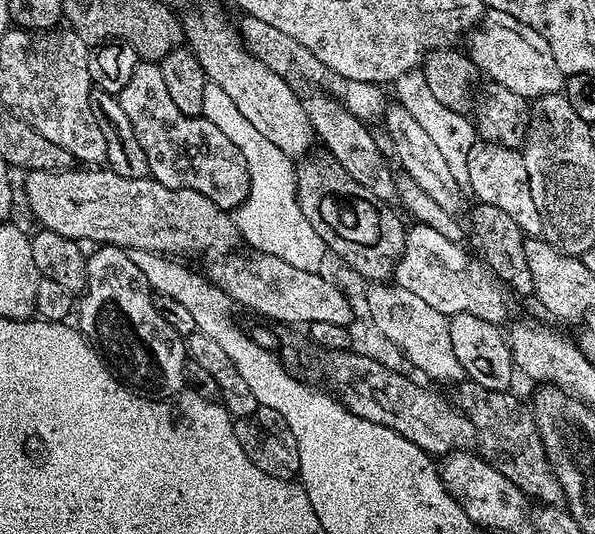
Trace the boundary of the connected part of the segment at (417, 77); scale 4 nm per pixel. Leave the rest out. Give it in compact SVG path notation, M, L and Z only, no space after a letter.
M424 70L408 71L399 77L396 83L392 84L391 91L394 91L396 102L403 105L403 109L411 109L411 117L419 121L421 128L426 131L427 137L439 149L439 153L447 161L447 169L451 169L451 177L463 189L468 188L469 178L467 177L467 157L471 153L473 144L478 142L479 136L474 128L473 120L468 114L460 111L447 109L435 96L432 95L430 87L427 86L427 77Z

